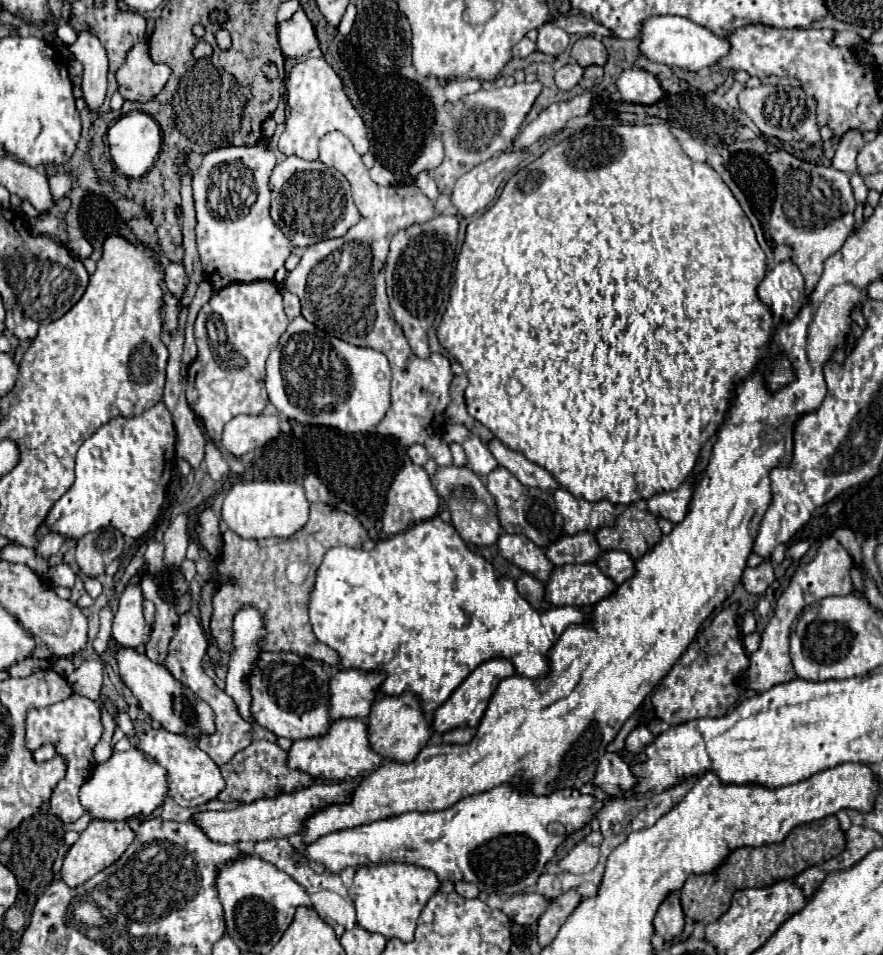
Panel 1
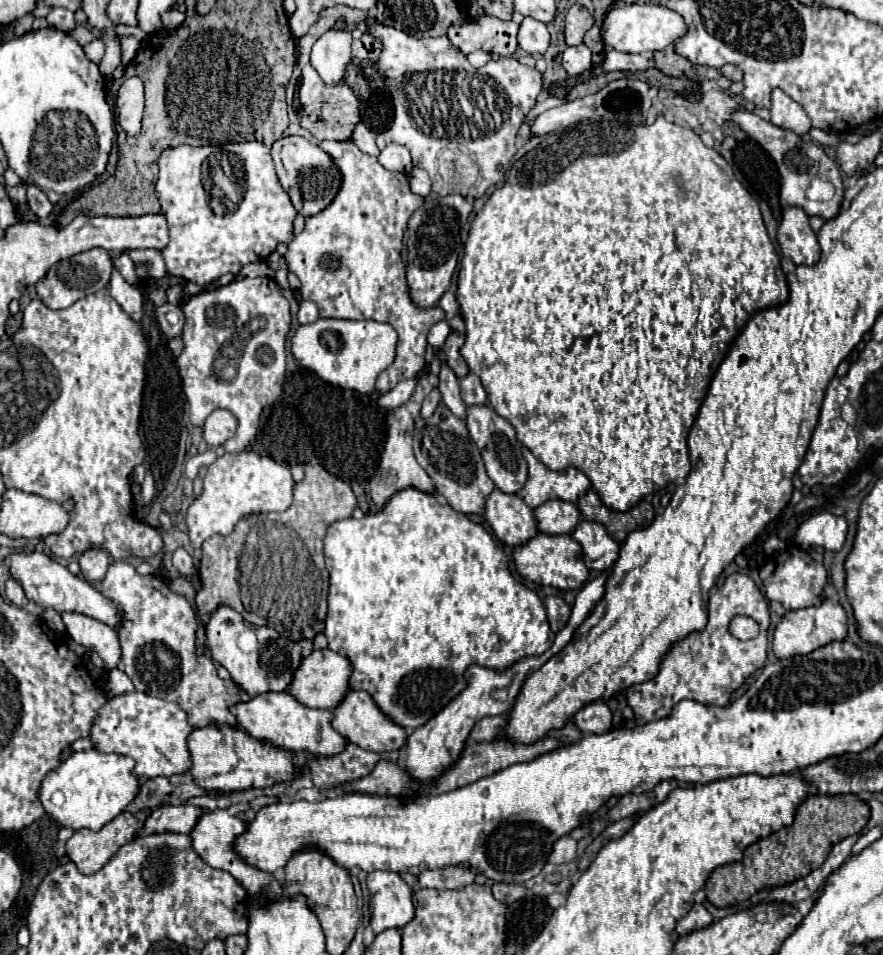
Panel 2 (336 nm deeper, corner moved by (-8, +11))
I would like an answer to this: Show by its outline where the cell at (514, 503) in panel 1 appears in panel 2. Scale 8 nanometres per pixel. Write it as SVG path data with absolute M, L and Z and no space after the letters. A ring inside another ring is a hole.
M474 405L474 407L468 407L466 427L470 431L472 441L478 445L478 449L482 453L488 477L494 481L494 485L502 493L518 495L528 479L528 463L522 457L522 443L516 439L512 425L506 419L502 419L500 415L496 415L496 411L492 411L490 407L486 407L486 405L476 407Z

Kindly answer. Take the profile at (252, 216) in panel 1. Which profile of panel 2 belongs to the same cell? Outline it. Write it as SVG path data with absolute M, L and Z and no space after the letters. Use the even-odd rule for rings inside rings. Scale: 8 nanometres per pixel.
M260 141L236 143L236 155L244 161L246 171L244 201L236 213L216 217L200 181L200 165L217 152L214 147L218 146L180 145L166 149L160 157L160 177L156 183L156 197L160 199L170 227L170 243L166 251L162 251L162 257L170 275L196 285L216 281L224 273L232 273L236 277L244 265L264 261L280 243L290 243L294 239L296 209L278 183L270 149Z

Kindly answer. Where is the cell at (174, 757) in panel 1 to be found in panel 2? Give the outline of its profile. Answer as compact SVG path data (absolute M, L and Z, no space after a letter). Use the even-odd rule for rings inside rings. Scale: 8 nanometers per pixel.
M130 693L122 697L108 699L104 707L98 711L90 739L98 751L130 755L136 759L134 773L138 777L172 777L180 773L188 773L192 767L190 751L188 751L188 735L192 733L192 725L188 725L188 715L180 709L180 705L164 701L160 697L150 697L146 693Z

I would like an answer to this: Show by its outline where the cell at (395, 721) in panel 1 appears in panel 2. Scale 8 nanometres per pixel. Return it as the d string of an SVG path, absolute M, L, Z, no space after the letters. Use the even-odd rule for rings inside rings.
M348 691L346 693L344 701L334 709L332 725L350 743L360 745L362 749L372 749L374 753L398 751L406 745L406 729L400 729L400 725L396 725L394 721L388 721L388 717L384 717L384 713L380 713L380 707L364 691Z

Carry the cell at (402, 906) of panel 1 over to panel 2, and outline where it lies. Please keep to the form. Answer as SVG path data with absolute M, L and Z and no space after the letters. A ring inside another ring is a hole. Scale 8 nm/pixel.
M370 873L366 885L370 891L370 925L374 933L390 927L402 929L412 921L412 887L398 873Z

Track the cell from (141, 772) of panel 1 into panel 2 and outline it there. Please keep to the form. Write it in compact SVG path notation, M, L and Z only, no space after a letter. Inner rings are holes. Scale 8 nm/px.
M98 749L74 753L58 769L54 769L52 773L48 773L48 777L44 779L42 789L40 789L40 801L42 801L44 809L46 809L46 813L60 827L72 827L72 829L86 827L86 829L98 831L108 821L112 821L122 811L126 811L126 807L134 801L136 793L140 793L140 781L132 773L134 767L136 767L136 761L132 761L132 757L124 757L124 755L116 755L116 753L100 753Z

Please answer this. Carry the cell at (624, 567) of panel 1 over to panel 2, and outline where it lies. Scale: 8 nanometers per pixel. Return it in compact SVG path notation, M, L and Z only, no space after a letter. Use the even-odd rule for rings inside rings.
M580 521L572 537L580 543L584 551L584 563L588 561L586 565L590 571L608 571L620 555L618 543L606 533L604 525L596 521Z

